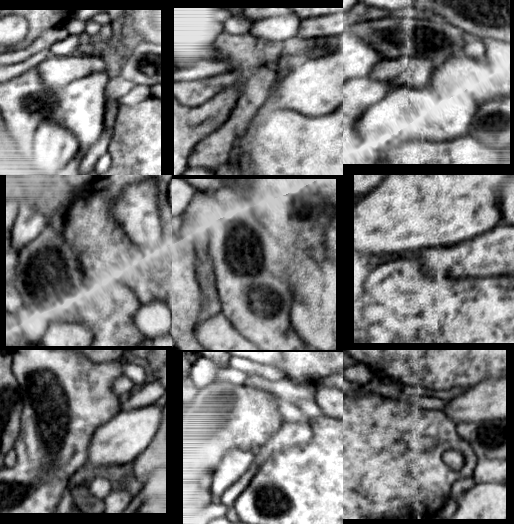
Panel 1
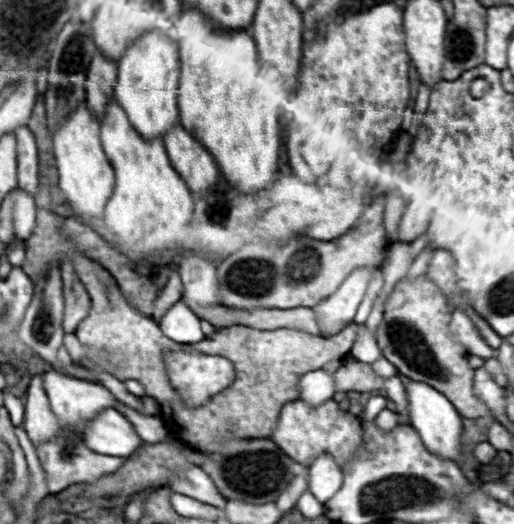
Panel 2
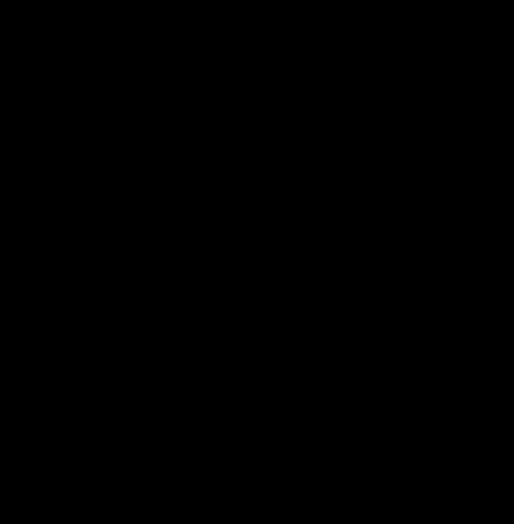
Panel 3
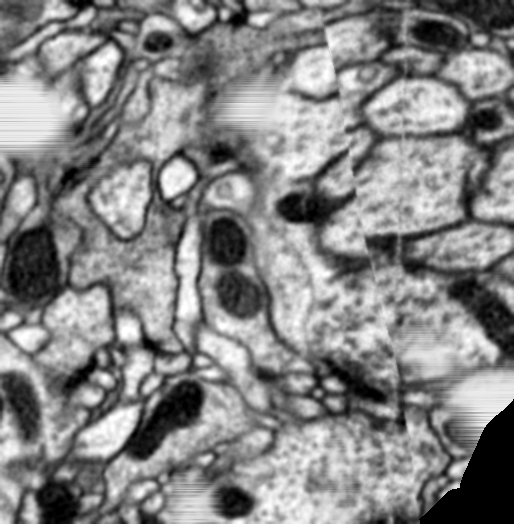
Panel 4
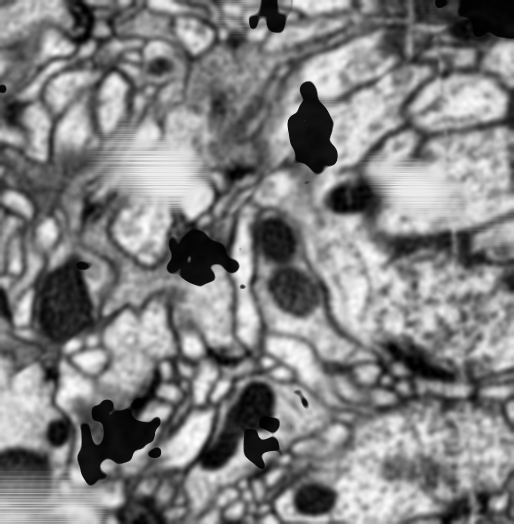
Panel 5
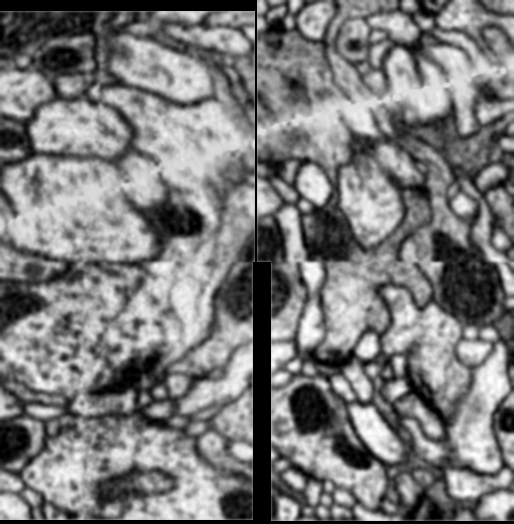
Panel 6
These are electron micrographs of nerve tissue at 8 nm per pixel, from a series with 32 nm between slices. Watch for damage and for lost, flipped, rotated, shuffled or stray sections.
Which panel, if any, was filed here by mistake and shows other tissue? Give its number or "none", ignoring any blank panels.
none

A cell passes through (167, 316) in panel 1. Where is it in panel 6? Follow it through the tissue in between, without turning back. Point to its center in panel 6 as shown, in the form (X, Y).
(365, 351)

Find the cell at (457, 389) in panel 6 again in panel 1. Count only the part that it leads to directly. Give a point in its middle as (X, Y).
(108, 309)

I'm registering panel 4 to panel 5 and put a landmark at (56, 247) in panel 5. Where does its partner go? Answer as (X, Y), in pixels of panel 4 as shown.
(32, 208)

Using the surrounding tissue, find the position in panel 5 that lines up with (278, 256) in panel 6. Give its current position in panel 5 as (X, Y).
(262, 250)

